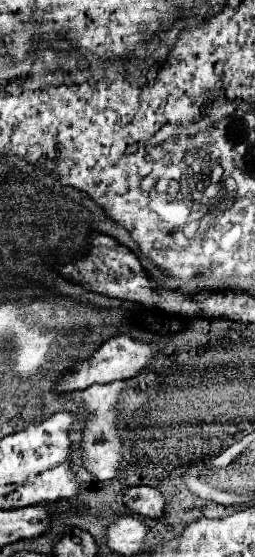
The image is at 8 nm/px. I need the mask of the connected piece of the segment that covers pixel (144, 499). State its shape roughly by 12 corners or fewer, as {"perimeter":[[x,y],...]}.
{"perimeter":[[150,486],[128,488],[122,502],[134,514],[160,518],[162,494]]}

